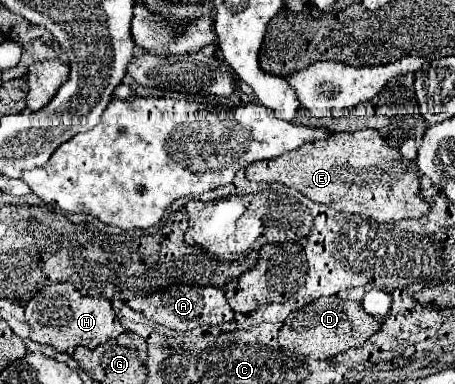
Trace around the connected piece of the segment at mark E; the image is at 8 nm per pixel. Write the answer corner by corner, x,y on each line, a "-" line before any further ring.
376,129
336,133
326,141
308,143
272,161
252,163
246,169
246,179
284,183
312,201
326,203
338,211
366,215
382,223
418,219
430,209
428,201
420,197
416,163
404,159
398,149
388,147

